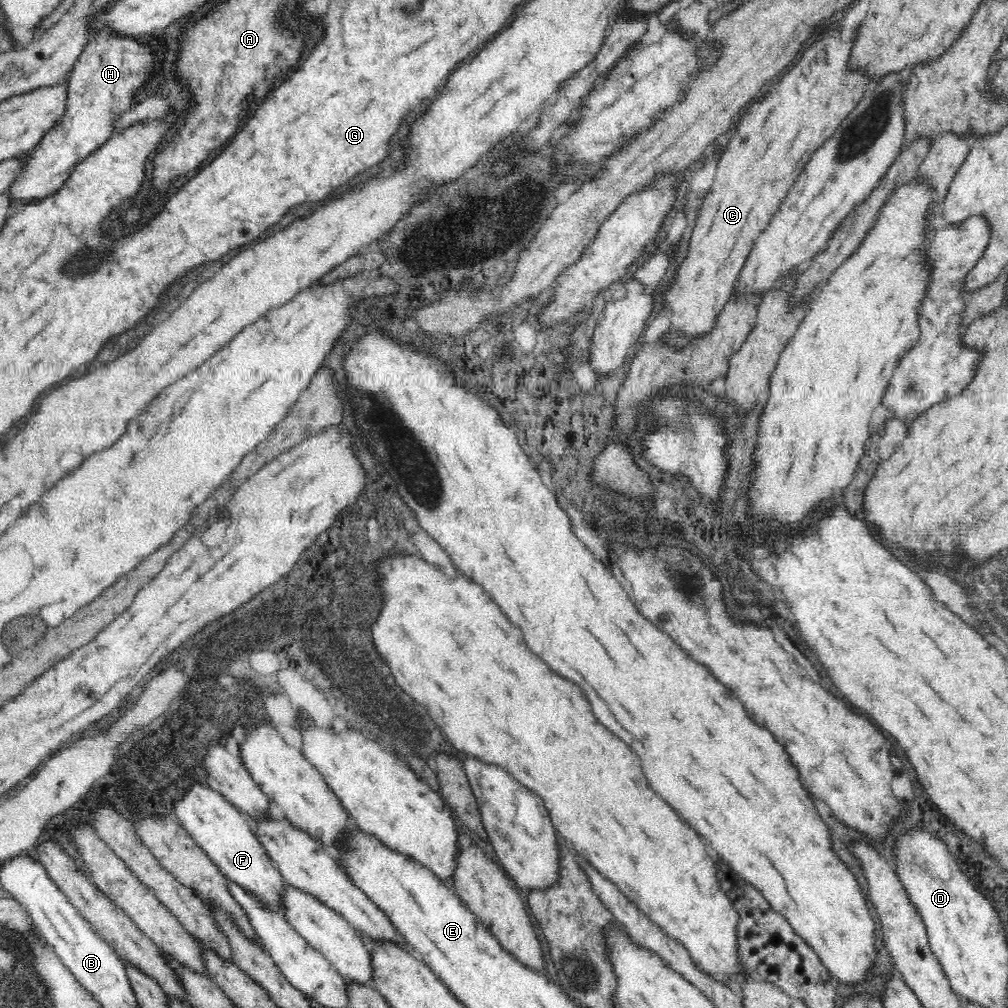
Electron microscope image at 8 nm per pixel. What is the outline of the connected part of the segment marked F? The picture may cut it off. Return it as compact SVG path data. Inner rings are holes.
M198 782L183 788L178 800L172 802L172 812L189 836L219 868L226 881L232 882L250 897L254 897L264 911L285 914L284 898L289 885L268 856L264 845L257 839L256 831L245 815L212 786L204 786Z

